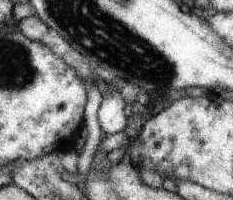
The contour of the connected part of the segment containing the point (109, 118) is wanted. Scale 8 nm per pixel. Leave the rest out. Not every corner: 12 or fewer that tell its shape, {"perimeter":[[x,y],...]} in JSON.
{"perimeter":[[114,84],[102,99],[98,120],[105,135],[124,131],[127,104]]}

